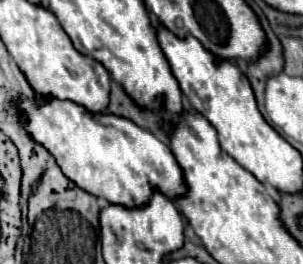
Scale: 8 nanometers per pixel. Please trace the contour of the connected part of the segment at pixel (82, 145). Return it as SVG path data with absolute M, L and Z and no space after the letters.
M35 95L33 99L19 97L17 99L17 117L19 117L21 125L25 127L25 131L55 157L63 175L91 195L103 197L109 203L139 207L149 201L153 189L159 189L167 197L177 197L177 195L185 193L183 171L181 171L179 163L175 161L175 155L171 153L171 149L163 141L159 141L151 131L135 125L131 119L125 119L125 117L119 117L119 115L113 115L107 111L93 113L93 111L85 109L83 105L77 105L73 101L61 101L51 95L49 97Z

